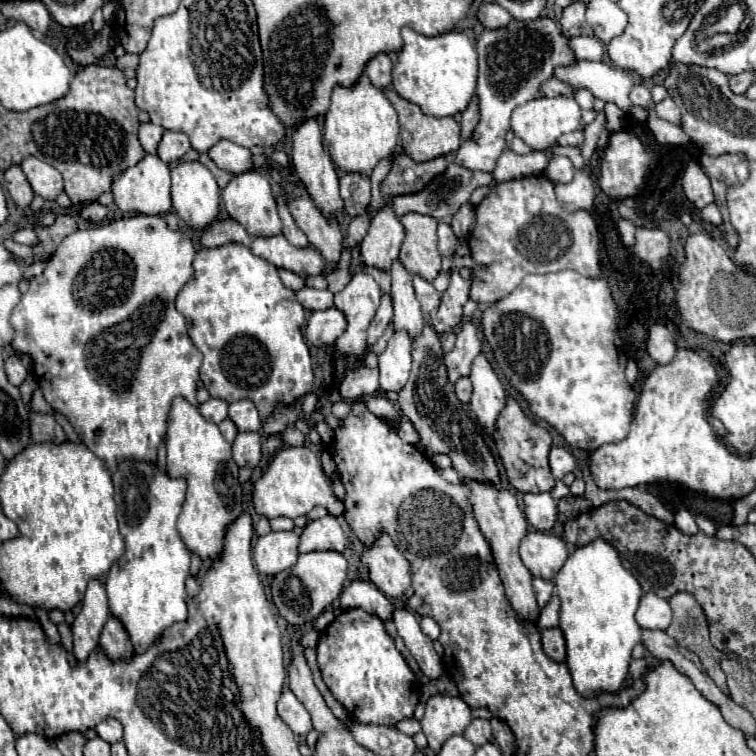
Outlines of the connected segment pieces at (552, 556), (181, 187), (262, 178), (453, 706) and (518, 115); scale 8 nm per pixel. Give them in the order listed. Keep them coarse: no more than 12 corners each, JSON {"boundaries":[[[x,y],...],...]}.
{"boundaries":[[[527,532],[519,548],[533,576],[553,580],[567,558],[563,540]],[[199,162],[171,170],[173,208],[187,226],[219,214],[219,186]],[[249,170],[223,190],[225,210],[253,236],[281,234],[269,178]],[[433,696],[421,720],[429,748],[463,734],[471,708],[457,696]],[[571,96],[517,106],[511,128],[533,150],[581,128]]]}

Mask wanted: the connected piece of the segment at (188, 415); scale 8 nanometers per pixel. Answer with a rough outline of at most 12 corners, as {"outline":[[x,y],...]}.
{"outline":[[177,396],[167,472],[187,480],[177,530],[203,560],[219,556],[243,510],[231,444]]}

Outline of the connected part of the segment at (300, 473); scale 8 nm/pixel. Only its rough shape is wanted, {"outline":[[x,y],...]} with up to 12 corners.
{"outline":[[283,448],[253,488],[267,518],[345,512],[309,448]]}

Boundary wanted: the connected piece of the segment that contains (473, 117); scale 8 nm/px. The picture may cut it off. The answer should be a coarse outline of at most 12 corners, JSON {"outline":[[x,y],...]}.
{"outline":[[473,96],[461,120],[461,138],[471,138],[479,122],[477,96]]}

